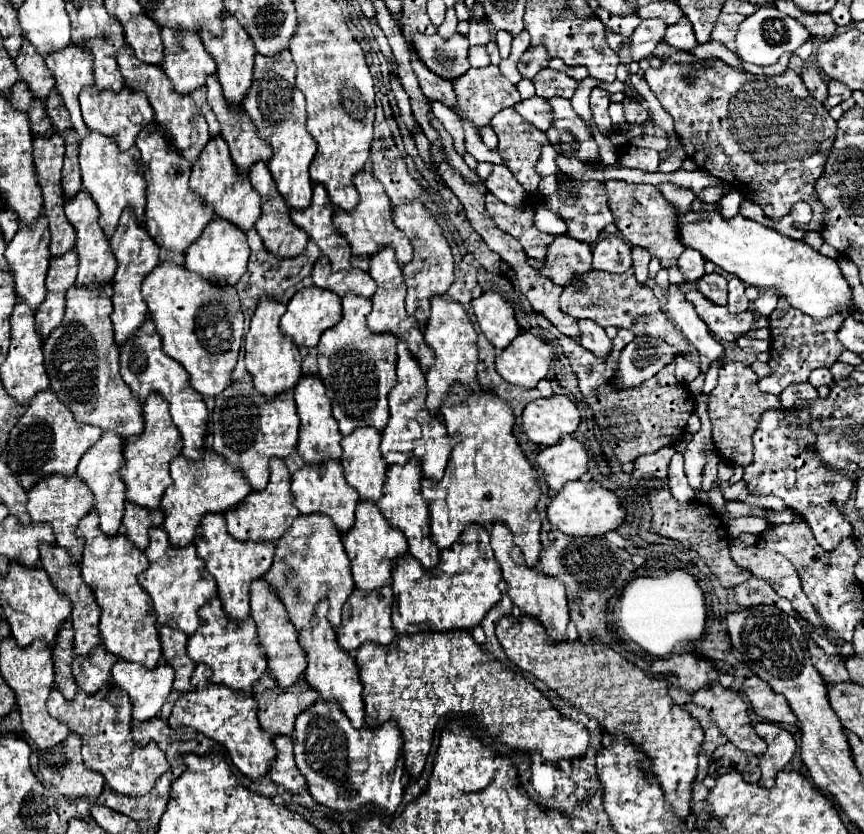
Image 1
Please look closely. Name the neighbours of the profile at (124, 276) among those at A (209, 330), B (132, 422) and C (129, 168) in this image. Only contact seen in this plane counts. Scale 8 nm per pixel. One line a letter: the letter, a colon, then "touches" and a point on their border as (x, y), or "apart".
A: touches (141, 285)
B: touches (111, 313)
C: touches (121, 215)

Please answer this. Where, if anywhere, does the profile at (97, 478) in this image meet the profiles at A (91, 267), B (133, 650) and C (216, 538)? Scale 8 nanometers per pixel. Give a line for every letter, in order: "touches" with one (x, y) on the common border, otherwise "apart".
A: apart
B: touches (99, 525)
C: apart

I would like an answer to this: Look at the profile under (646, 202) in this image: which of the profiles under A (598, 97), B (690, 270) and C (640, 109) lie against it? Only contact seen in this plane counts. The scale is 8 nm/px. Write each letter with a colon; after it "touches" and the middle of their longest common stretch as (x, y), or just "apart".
A: apart
B: touches (679, 257)
C: apart

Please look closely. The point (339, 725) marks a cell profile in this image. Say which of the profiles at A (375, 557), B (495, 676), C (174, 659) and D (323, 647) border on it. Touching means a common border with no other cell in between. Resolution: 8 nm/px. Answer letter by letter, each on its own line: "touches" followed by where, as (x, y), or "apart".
A: apart
B: touches (401, 736)
C: apart
D: touches (343, 712)

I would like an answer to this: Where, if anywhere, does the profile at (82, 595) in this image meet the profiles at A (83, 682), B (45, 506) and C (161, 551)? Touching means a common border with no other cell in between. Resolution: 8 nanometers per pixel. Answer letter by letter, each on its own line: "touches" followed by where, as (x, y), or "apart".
A: touches (89, 651)
B: touches (67, 550)
C: apart

